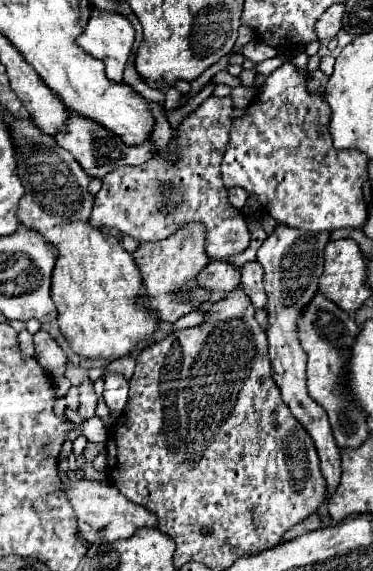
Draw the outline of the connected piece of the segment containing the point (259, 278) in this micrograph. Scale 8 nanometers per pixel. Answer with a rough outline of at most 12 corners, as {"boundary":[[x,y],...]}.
{"boundary":[[243,266],[241,286],[255,308],[265,308],[263,268]]}

